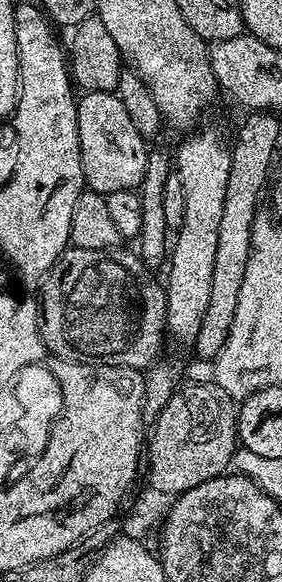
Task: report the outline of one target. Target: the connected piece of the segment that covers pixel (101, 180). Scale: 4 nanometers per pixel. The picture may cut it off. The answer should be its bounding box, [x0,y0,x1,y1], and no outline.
[77,92,148,194]

